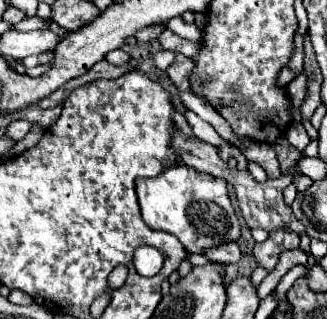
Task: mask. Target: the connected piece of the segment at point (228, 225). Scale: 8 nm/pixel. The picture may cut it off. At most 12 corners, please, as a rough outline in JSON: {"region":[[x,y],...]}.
{"region":[[187,165],[135,179],[143,221],[189,253],[237,241],[227,183]]}

